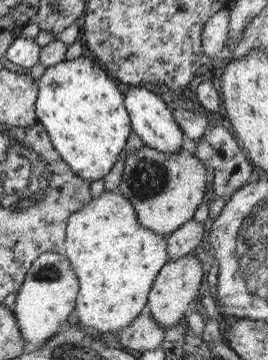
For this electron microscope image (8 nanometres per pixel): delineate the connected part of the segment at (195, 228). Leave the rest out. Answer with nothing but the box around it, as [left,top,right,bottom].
[166,220,207,262]

